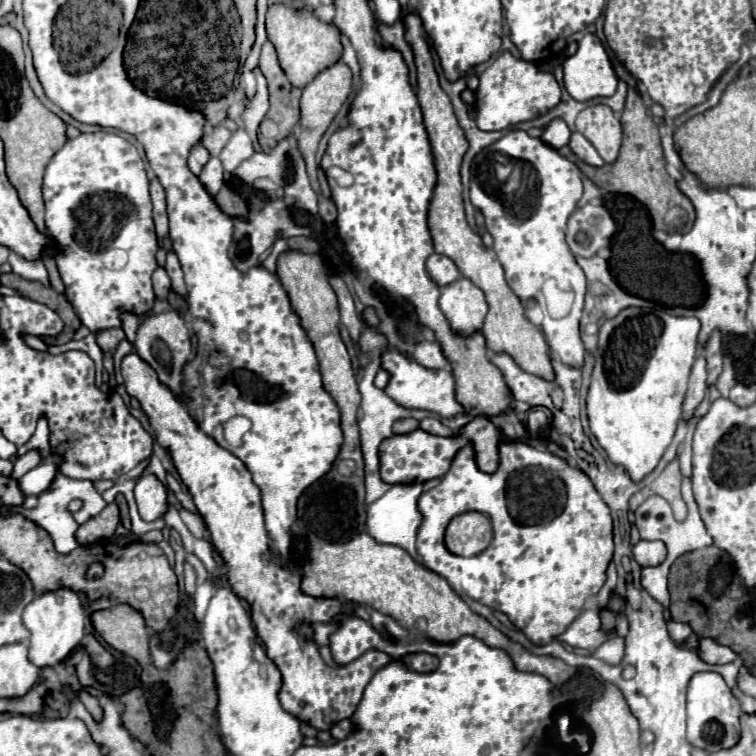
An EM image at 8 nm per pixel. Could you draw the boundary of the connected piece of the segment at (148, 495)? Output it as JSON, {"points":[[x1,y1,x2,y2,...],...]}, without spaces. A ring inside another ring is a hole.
{"points":[[147,474,135,484,135,500,139,514,145,522,153,522,161,518,169,504,167,504,167,488,157,480,157,476]]}

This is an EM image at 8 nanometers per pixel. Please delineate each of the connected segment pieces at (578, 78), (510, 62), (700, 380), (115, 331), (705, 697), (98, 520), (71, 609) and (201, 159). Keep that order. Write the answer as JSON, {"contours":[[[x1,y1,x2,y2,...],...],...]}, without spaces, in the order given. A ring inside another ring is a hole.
{"contours":[[[585,34,579,50,563,64,565,88,575,100,591,100,597,96,613,96,617,90,617,74,595,34]],[[505,51,485,72,481,72,475,96,477,128,485,132,495,132,535,118,533,108,537,108,541,114,549,112,549,108,555,108,561,102,561,88,553,74,539,74,539,68,534,62,516,58]],[[703,354,697,356,691,376,689,376,689,386,687,386,687,396,683,402,683,418,691,418,699,402,705,398,707,392,707,372,705,372,705,358]],[[107,328,107,330,101,330,101,332,95,332,95,338,97,338,97,344,109,354,125,338,125,334,123,334,121,328]],[[699,672,691,678,687,688,687,740,705,752,733,748,739,742,741,708,729,686,717,672]],[[113,502,113,504,107,504,101,514,97,514,95,518,81,524,75,532,75,538,81,546,95,544,99,540,109,540,115,534,117,524,119,524,119,508]],[[69,588,45,592,37,596,23,612,23,624,29,628,29,660,39,668,49,668,67,658,67,654,81,642,85,632,85,614,81,600]],[[199,142,199,144,195,144,195,146,191,148,191,154,189,154,187,164,189,164,189,168,191,168,193,174,199,174,207,160,209,160,209,152,207,152,207,148]]]}

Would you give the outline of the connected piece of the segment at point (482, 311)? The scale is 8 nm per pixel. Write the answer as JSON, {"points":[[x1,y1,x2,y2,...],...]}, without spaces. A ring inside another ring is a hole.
{"points":[[459,278,441,290,439,308,447,316,451,330,459,336,479,332,487,314,483,292,467,278]]}

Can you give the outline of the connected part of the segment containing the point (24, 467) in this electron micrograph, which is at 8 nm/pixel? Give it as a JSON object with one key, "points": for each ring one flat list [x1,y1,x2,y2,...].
{"points":[[29,450,29,452,25,452,23,456,19,456,17,460,15,460,15,468,13,468,13,478,21,478,27,470,31,470,31,468,35,468,37,464,41,462,41,452,37,452,37,450]]}

